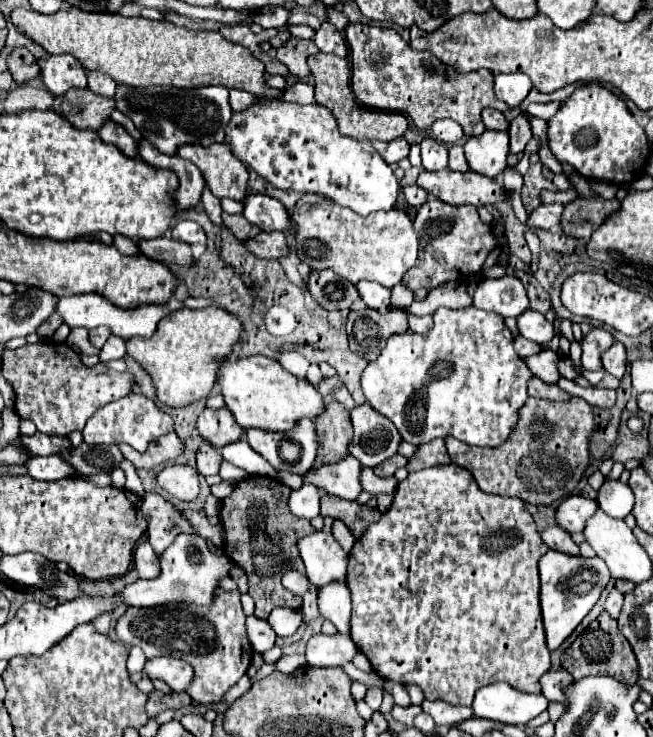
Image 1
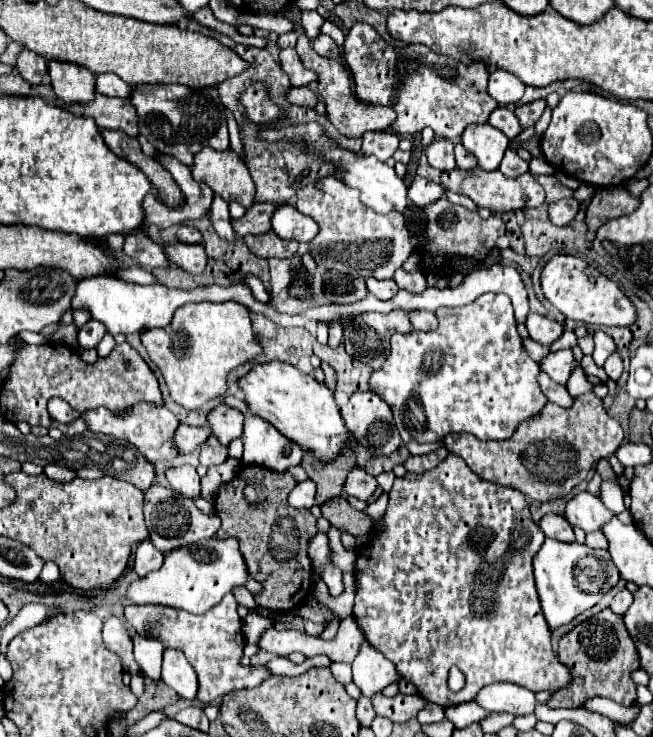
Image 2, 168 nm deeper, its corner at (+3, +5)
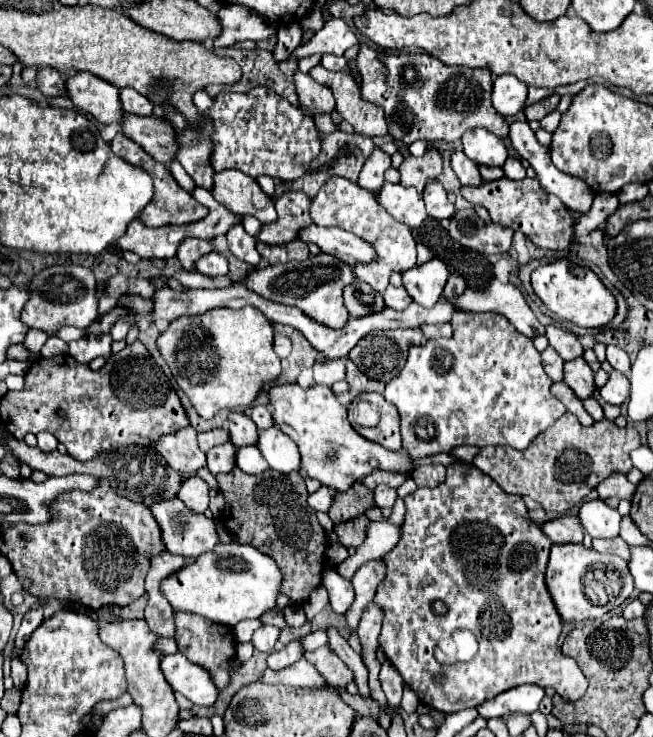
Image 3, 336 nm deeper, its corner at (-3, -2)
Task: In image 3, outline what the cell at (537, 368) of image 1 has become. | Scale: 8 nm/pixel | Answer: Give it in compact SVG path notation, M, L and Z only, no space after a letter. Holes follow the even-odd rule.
M574 358L574 362L564 364L564 382L572 386L580 400L592 398L598 386L594 384L594 372L584 358Z

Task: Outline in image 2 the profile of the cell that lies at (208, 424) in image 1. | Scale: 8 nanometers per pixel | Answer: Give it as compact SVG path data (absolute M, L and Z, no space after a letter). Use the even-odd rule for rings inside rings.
M218 405L216 409L212 409L208 415L208 425L212 429L212 435L216 435L216 439L222 445L228 445L232 439L238 439L242 435L242 423L244 423L244 413L238 409L232 409L228 405Z

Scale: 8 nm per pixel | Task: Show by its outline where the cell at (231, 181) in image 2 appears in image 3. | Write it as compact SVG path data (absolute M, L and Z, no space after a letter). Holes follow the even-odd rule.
M224 170L214 174L212 194L234 214L254 216L262 224L270 224L276 218L274 200L262 192L256 180L240 170Z

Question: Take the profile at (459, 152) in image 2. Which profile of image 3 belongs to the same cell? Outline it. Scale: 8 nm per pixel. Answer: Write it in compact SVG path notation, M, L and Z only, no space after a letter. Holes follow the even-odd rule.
M480 166L480 174L484 180L500 180L504 178L504 170L500 166Z

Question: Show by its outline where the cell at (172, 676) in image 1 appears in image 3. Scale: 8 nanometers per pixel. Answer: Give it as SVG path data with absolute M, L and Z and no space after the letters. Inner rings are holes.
M182 652L164 656L160 670L174 692L184 694L192 704L212 706L216 702L218 688L212 680L212 674L204 666L190 662Z

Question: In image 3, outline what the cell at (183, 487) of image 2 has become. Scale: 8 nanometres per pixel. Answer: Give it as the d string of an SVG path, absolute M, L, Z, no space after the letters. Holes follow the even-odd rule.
M190 476L184 480L178 498L192 512L204 512L208 508L208 484L198 476Z

